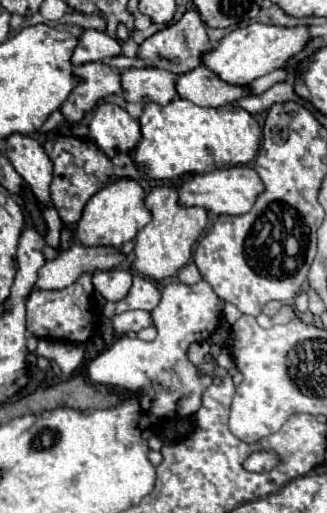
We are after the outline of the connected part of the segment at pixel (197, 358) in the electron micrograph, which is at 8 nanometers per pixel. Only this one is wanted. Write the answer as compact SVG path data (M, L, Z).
M202 342L202 344L192 344L188 348L188 358L190 362L202 372L202 374L214 374L216 366L212 366L210 362L206 362L206 354L210 352L210 344Z

